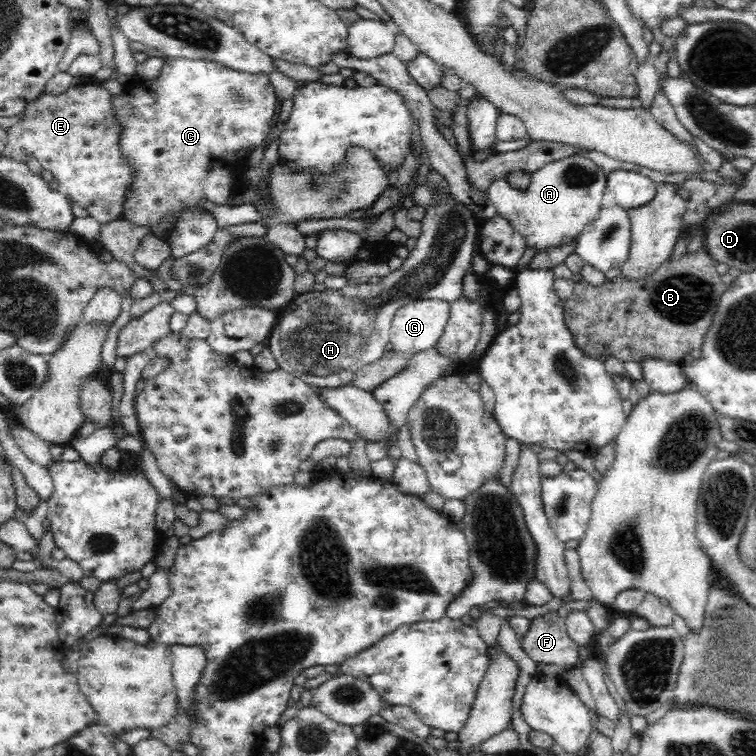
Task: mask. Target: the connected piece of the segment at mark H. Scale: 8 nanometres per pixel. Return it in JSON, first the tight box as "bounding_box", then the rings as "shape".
{"bounding_box":[266,202,479,388],"shape":[[[442,202],[434,208],[427,208],[426,216],[421,220],[421,235],[416,246],[409,252],[400,268],[382,278],[379,284],[366,283],[350,285],[340,290],[326,289],[297,295],[293,301],[279,310],[280,316],[271,330],[266,347],[272,351],[276,362],[282,363],[286,372],[303,380],[315,388],[338,388],[350,384],[358,368],[366,366],[384,356],[389,343],[391,322],[395,312],[407,304],[426,299],[453,301],[464,297],[462,285],[464,277],[472,273],[472,259],[477,251],[479,229],[473,212],[463,204]]]}

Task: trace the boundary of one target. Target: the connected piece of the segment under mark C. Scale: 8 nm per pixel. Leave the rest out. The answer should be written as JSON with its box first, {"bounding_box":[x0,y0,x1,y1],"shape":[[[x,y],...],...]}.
{"bounding_box":[113,57,280,232],"shape":[[[167,57],[157,78],[139,80],[138,85],[139,88],[131,82],[125,84],[125,90],[113,99],[122,157],[132,171],[121,218],[150,227],[153,232],[154,226],[170,214],[176,218],[174,224],[187,212],[211,214],[202,207],[204,202],[230,206],[229,201],[236,192],[247,186],[243,172],[249,155],[271,134],[272,121],[278,111],[280,101],[269,74],[240,72],[216,61]]]}

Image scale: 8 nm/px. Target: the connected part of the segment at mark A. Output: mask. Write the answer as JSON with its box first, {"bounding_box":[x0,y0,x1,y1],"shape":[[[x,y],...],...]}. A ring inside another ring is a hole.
{"bounding_box":[487,155,607,252],"shape":[[[570,155],[553,160],[530,173],[526,190],[514,188],[506,179],[495,180],[487,196],[496,213],[522,235],[524,248],[542,252],[575,241],[584,227],[598,217],[607,188],[606,173],[592,160]]]}

